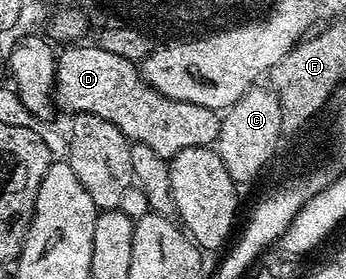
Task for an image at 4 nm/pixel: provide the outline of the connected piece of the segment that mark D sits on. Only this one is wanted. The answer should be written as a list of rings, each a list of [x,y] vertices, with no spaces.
[[[74,43],[57,54],[58,70],[54,76],[54,88],[57,100],[66,109],[71,109],[71,114],[91,113],[100,115],[100,119],[108,119],[108,123],[116,123],[120,131],[131,143],[141,143],[152,147],[161,157],[172,159],[180,151],[188,147],[200,147],[201,145],[213,146],[218,139],[220,131],[220,117],[215,110],[208,107],[200,107],[196,103],[177,101],[171,97],[165,97],[155,91],[147,81],[142,78],[139,66],[133,61],[124,59],[120,55],[112,55],[112,51],[104,51],[97,44],[80,45]]]

